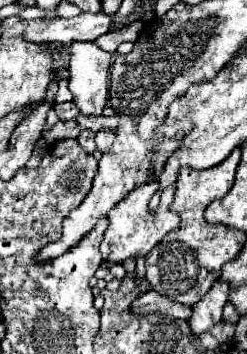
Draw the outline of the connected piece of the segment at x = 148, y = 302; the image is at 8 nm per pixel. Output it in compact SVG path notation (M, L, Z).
M149 291L143 297L139 297L133 303L133 311L143 313L143 315L149 315L149 313L173 315L177 319L189 319L189 315L191 315L191 307L181 305L177 301L171 301L171 299L167 299L165 295L157 293L157 291Z

